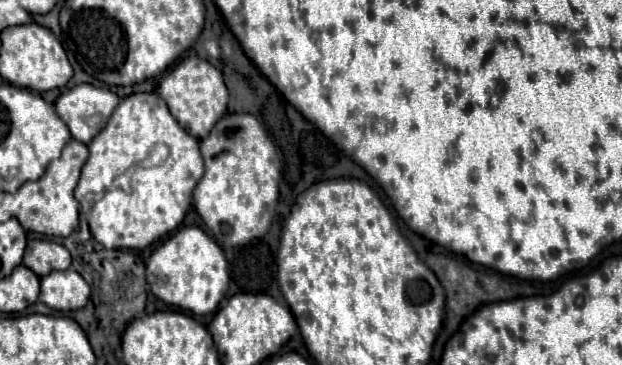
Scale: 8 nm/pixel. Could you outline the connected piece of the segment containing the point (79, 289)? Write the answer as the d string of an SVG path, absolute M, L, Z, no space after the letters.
M52 272L44 278L40 278L40 302L44 302L52 310L78 310L86 306L90 298L90 286L86 280L74 272Z

